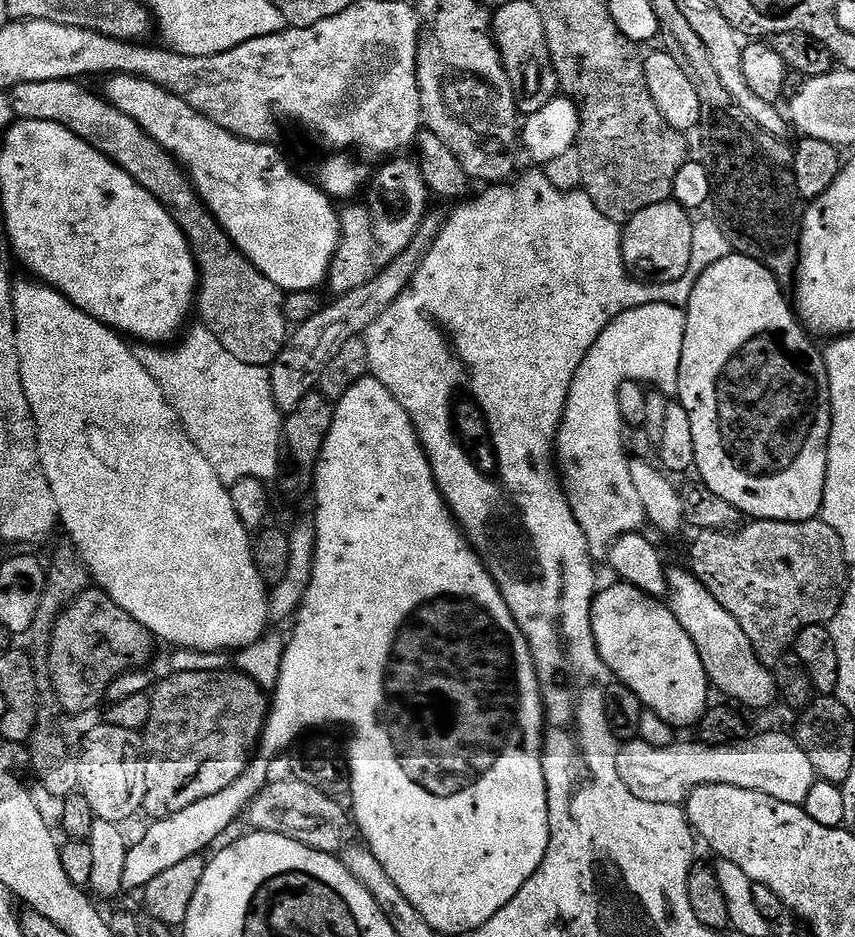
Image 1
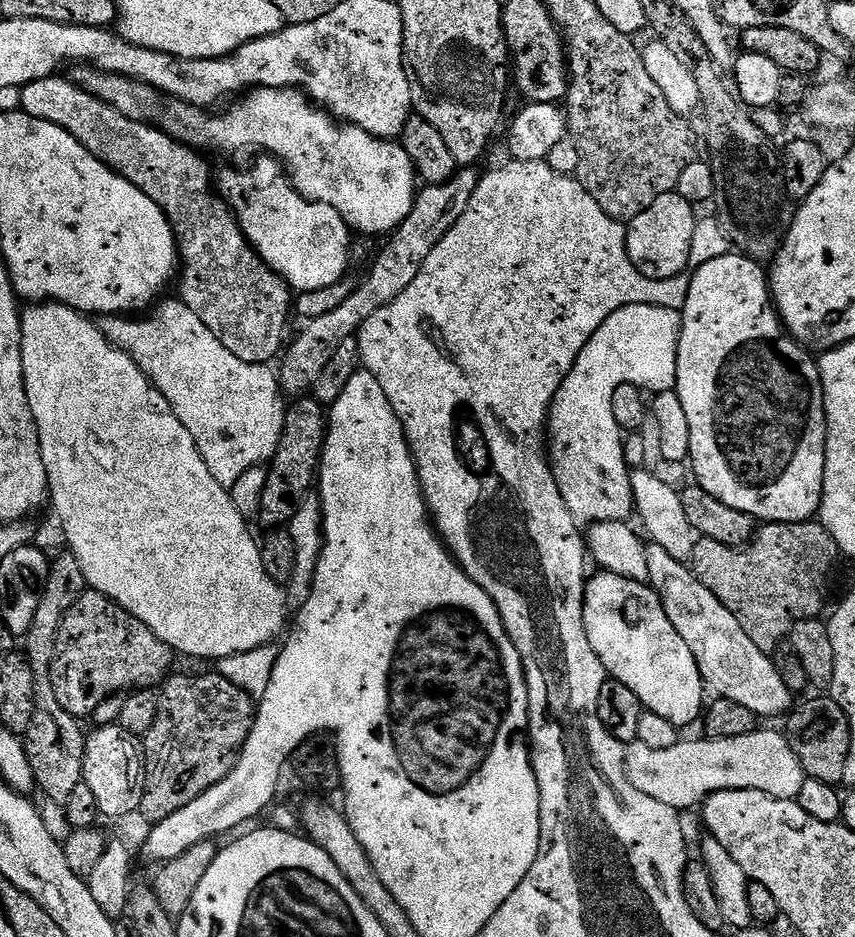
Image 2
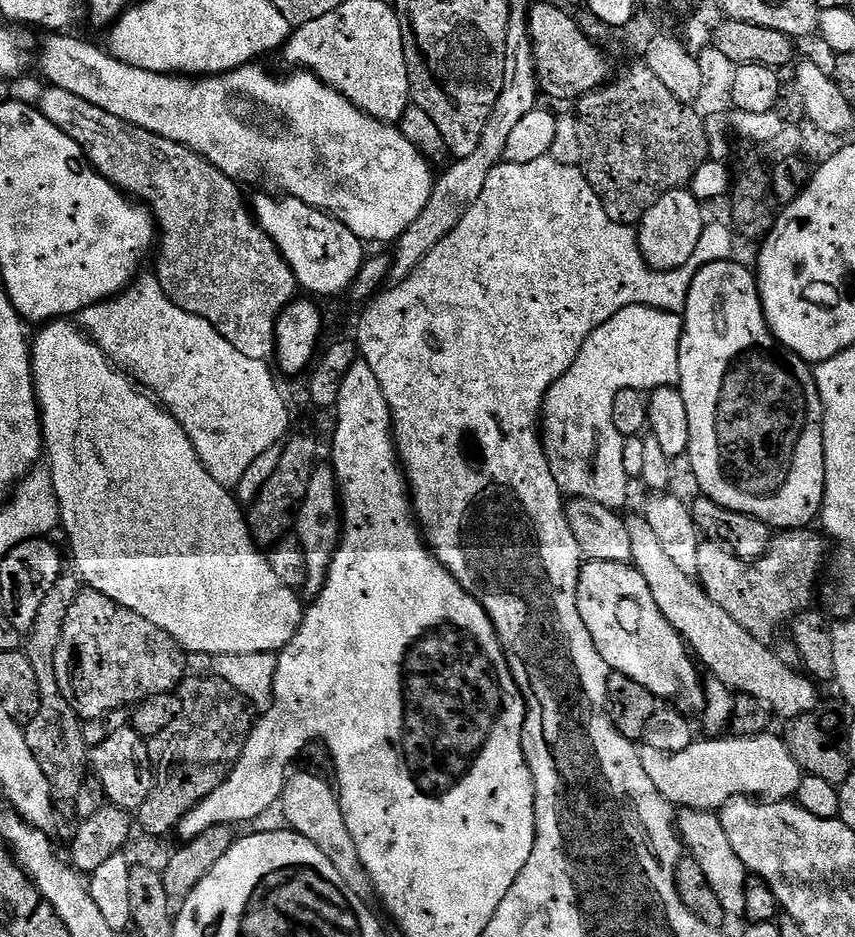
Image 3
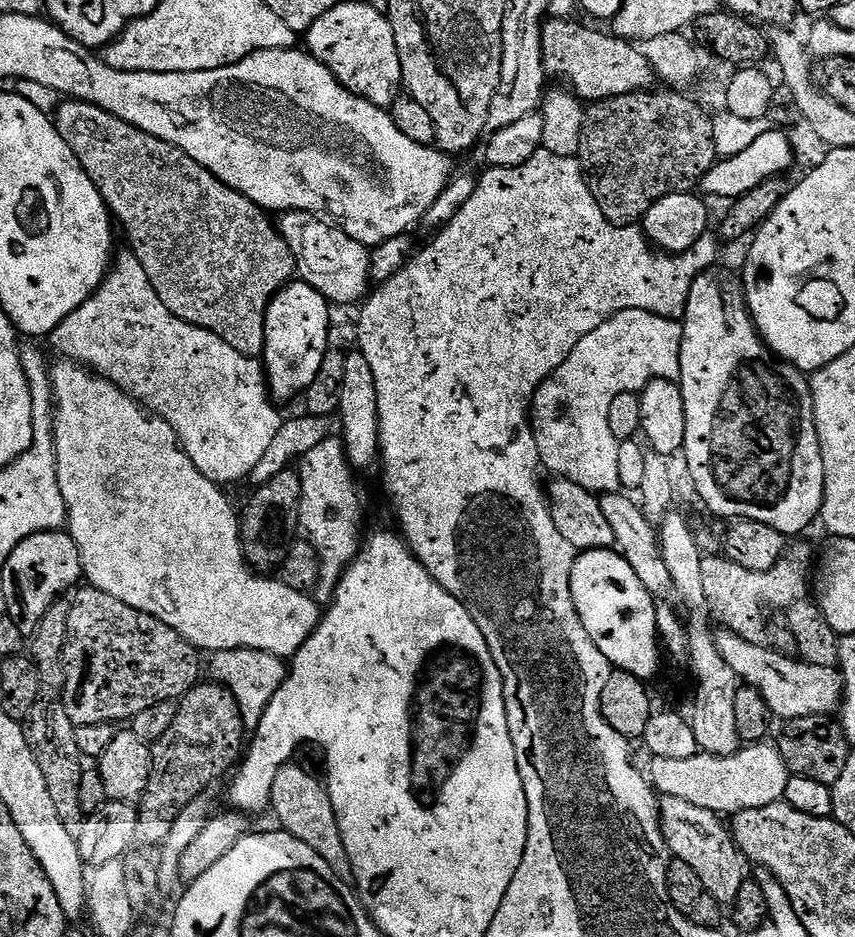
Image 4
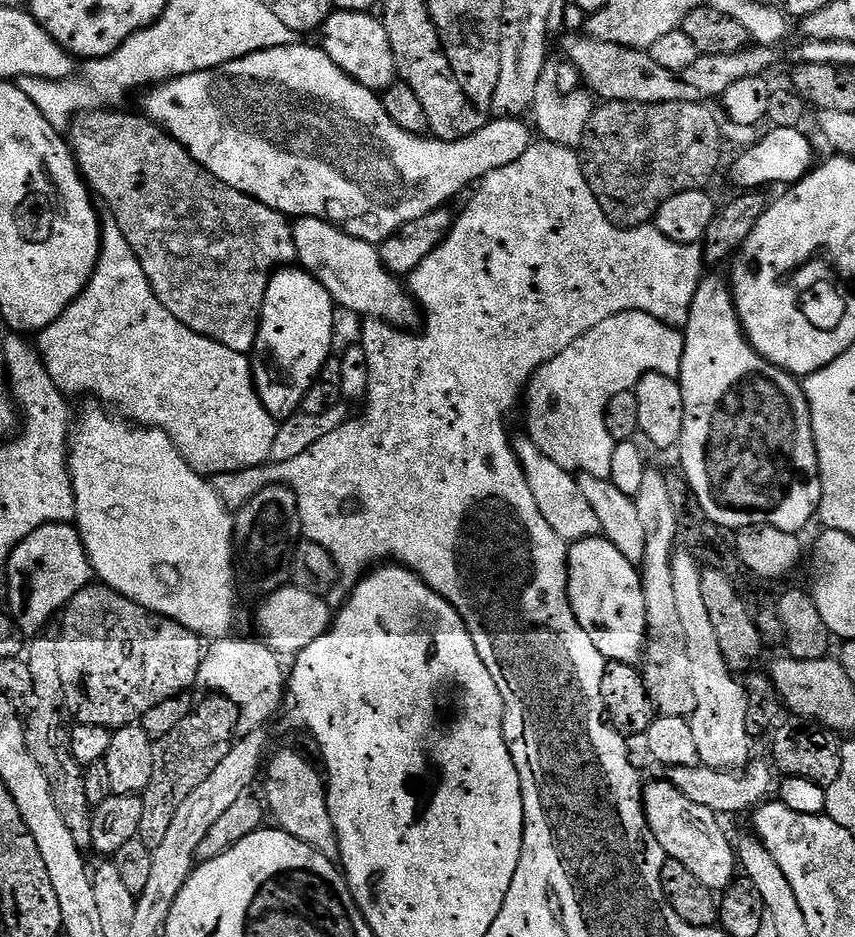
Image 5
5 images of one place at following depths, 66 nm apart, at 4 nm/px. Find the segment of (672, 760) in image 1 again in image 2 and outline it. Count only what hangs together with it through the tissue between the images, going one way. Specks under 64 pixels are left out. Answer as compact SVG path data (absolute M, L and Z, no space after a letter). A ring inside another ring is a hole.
M757 730L742 734L738 738L703 738L704 740L681 739L679 744L666 750L654 750L654 746L642 743L627 745L624 753L624 769L630 782L644 794L650 794L654 802L666 802L666 806L677 810L703 805L708 797L722 790L758 790L774 800L796 800L805 782L804 768L798 762L787 735L780 732Z

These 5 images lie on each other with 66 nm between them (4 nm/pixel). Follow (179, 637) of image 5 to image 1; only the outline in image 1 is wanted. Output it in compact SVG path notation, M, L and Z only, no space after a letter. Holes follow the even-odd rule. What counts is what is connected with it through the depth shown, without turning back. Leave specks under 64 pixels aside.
M89 590L79 596L69 608L65 608L61 616L57 616L52 627L52 643L48 646L48 677L52 680L52 688L56 691L58 702L69 714L88 712L101 699L105 699L108 685L114 682L123 672L140 670L152 656L154 637L147 632L122 606L113 602L106 593L99 590Z

